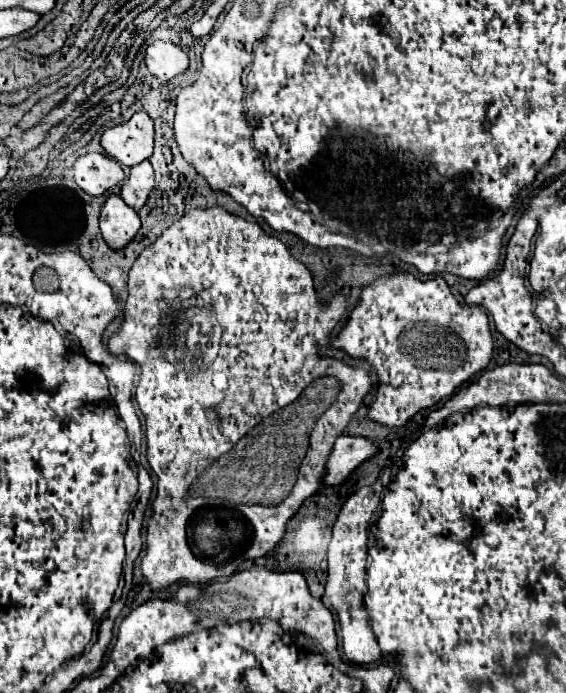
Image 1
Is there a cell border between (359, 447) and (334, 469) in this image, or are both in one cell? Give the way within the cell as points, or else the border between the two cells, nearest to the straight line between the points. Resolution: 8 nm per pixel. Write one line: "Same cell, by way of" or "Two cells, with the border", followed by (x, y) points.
Same cell, by way of (348, 456)

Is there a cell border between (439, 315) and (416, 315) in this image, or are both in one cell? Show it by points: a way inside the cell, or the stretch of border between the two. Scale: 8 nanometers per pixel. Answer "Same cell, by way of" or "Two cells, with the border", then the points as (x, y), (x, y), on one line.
Same cell, by way of (427, 316)

